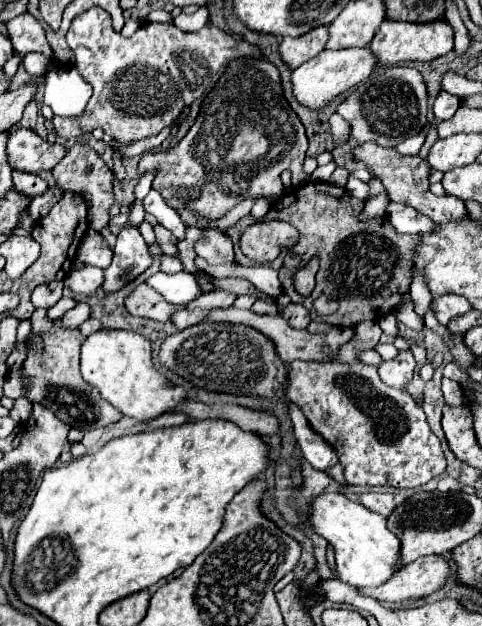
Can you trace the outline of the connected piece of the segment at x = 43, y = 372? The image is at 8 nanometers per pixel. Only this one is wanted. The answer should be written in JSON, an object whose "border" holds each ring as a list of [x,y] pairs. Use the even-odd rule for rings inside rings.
{"border":[[[36,309],[30,317],[32,323],[32,337],[26,341],[26,361],[22,363],[22,375],[28,379],[24,389],[24,397],[32,403],[42,403],[48,407],[60,421],[68,423],[74,429],[90,431],[98,427],[108,427],[112,423],[118,423],[124,415],[114,409],[108,401],[100,397],[100,391],[94,385],[88,385],[84,377],[80,375],[80,345],[86,339],[78,329],[72,327],[60,327],[54,325],[46,309]],[[34,337],[42,339],[42,349],[32,351]]]}

